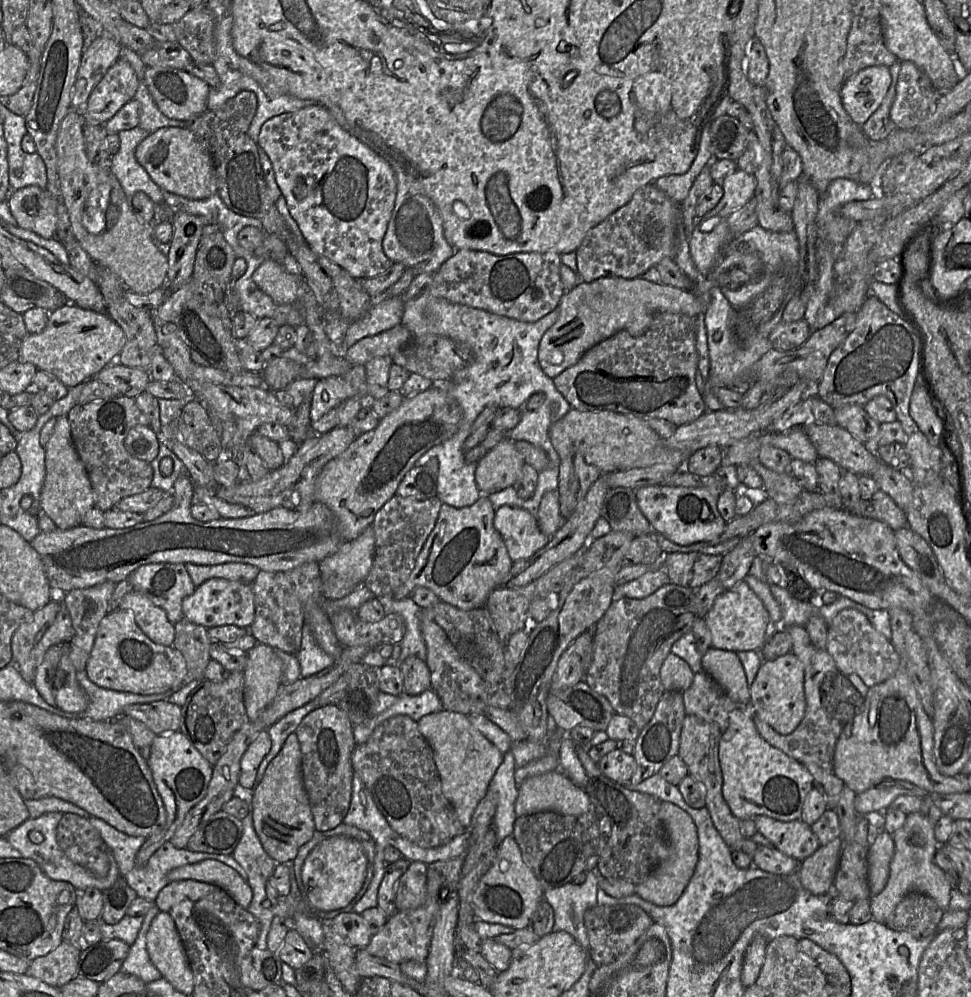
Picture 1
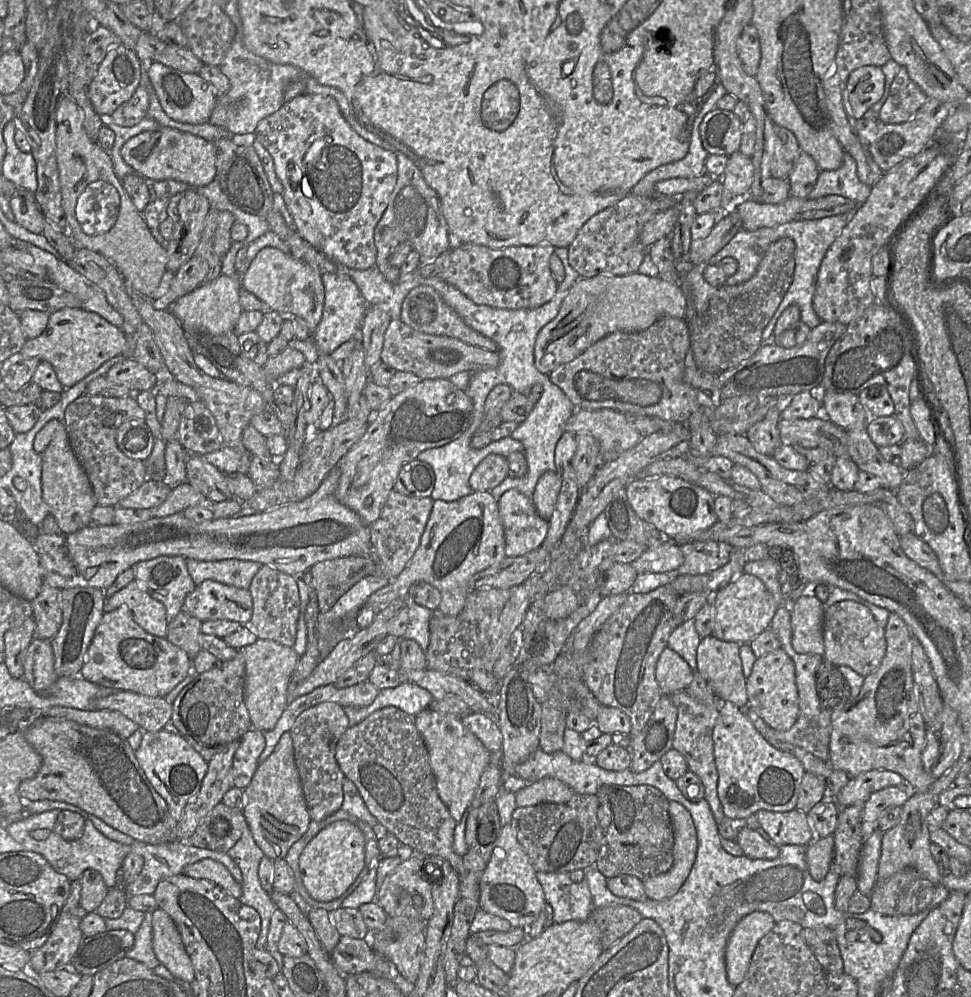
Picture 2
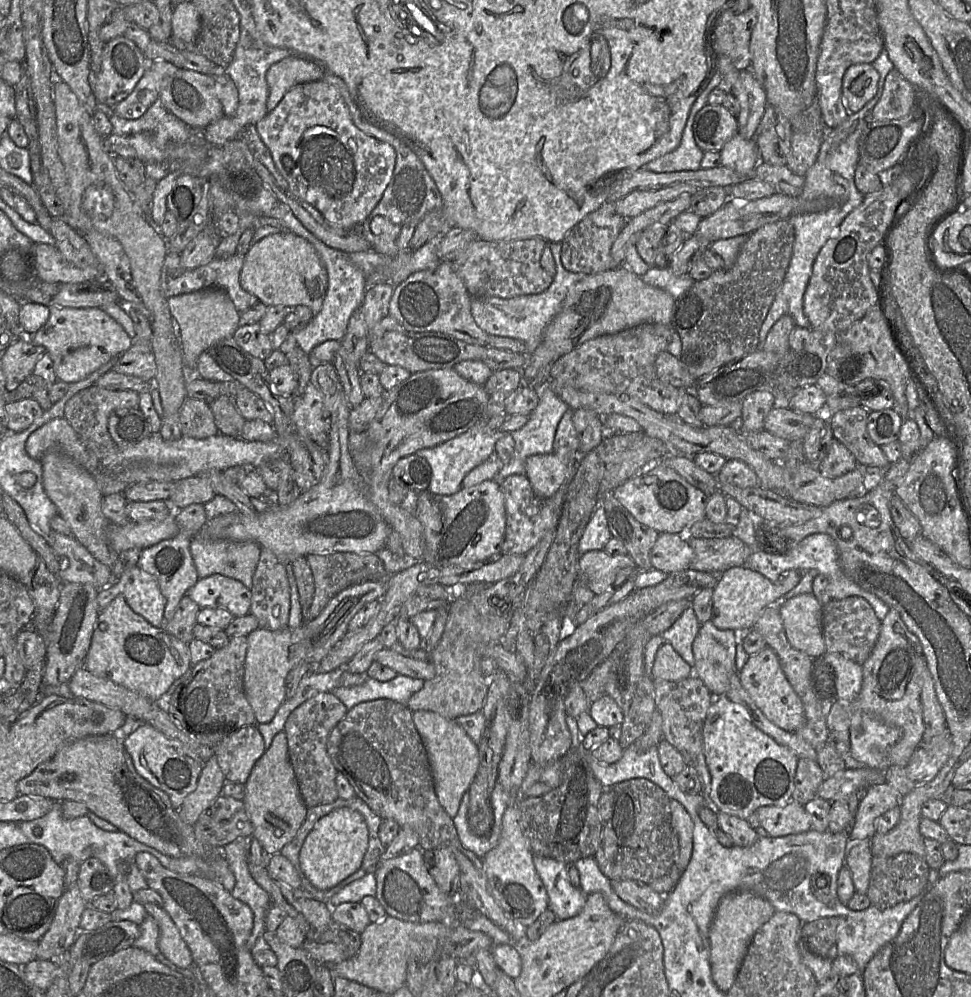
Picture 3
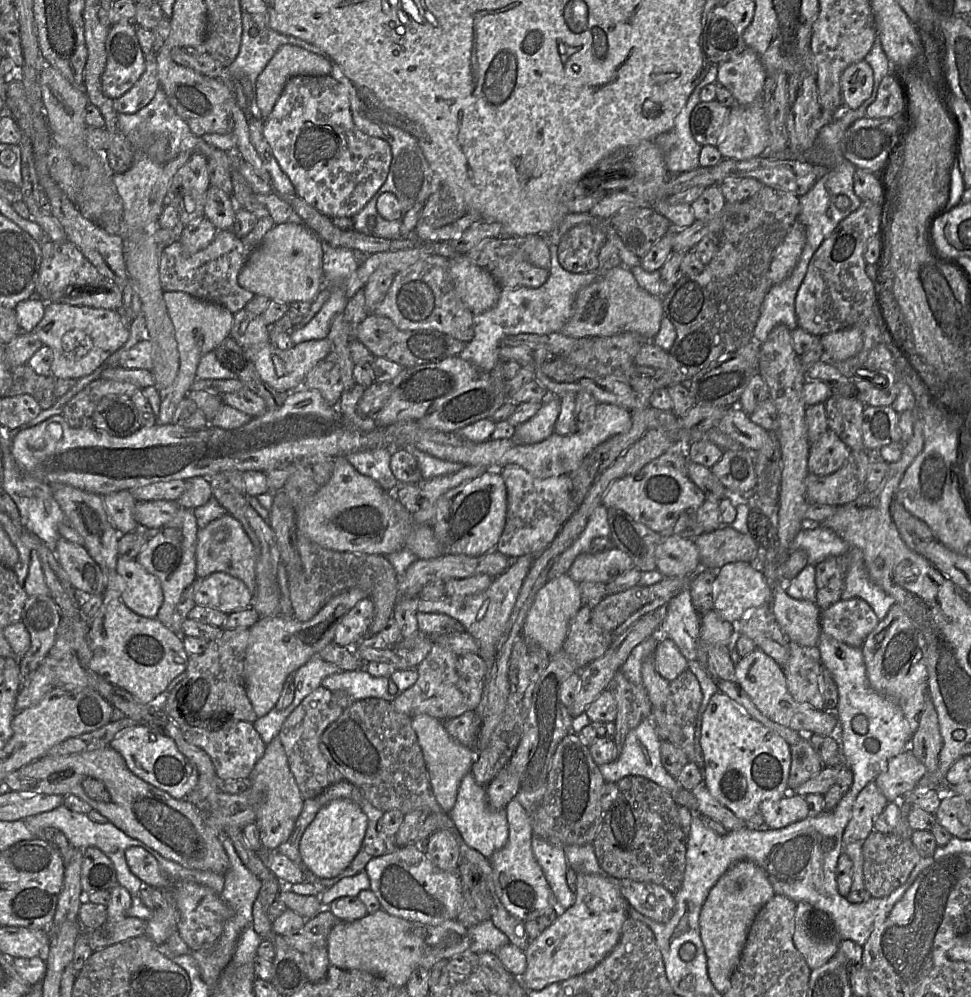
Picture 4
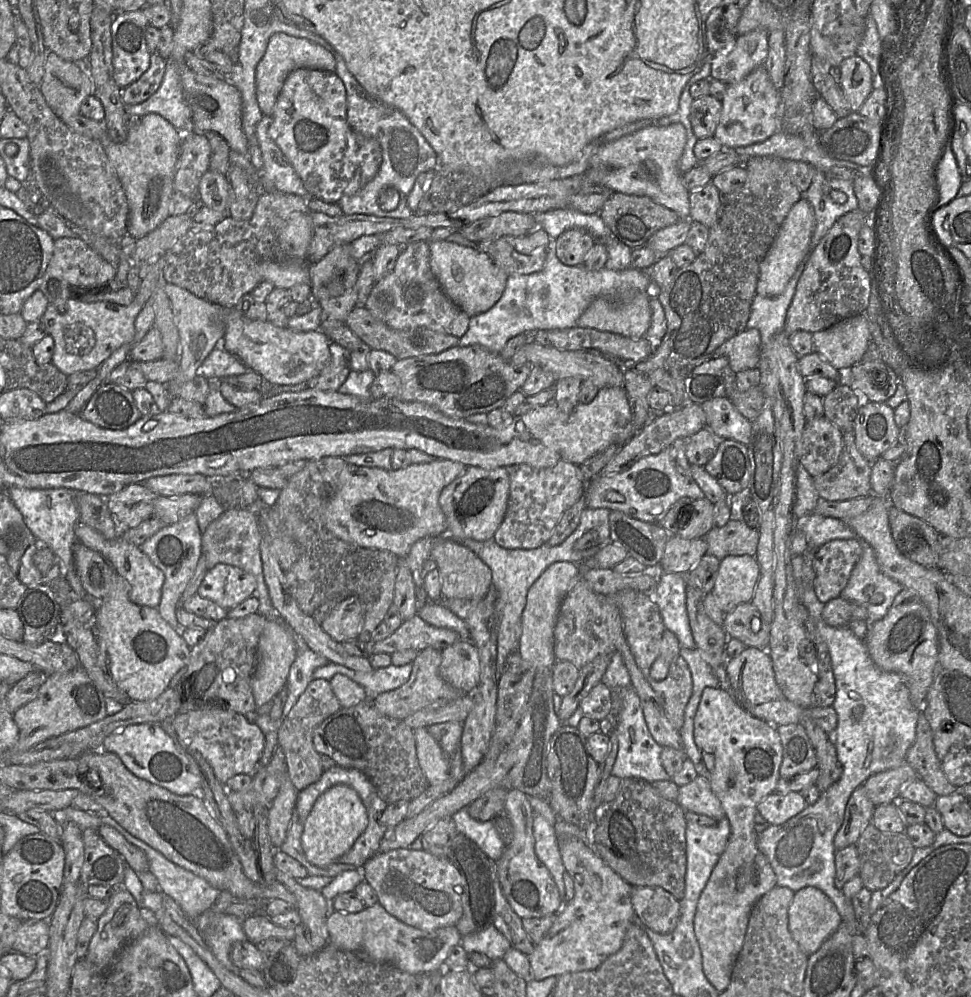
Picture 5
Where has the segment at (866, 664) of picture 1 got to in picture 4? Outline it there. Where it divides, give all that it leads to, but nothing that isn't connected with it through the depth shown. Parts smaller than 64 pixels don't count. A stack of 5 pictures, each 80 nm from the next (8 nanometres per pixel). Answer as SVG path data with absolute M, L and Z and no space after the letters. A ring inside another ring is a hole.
M861 598L840 599L821 611L821 631L848 646L862 648L879 619Z

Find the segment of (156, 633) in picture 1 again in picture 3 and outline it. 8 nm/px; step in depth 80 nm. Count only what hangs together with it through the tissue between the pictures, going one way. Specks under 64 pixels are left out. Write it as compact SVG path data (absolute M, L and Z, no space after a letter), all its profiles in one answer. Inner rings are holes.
M138 565L125 569L118 580L99 589L96 597L99 613L118 595L123 595L131 610L155 627L165 625L166 599L156 578Z

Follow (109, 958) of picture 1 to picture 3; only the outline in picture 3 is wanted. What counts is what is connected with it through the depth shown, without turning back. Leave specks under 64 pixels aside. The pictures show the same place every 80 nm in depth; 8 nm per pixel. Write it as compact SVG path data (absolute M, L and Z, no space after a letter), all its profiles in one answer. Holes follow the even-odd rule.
M111 920L93 931L80 931L69 949L69 970L76 960L86 961L90 966L116 952L133 946L140 935L140 926L128 920Z

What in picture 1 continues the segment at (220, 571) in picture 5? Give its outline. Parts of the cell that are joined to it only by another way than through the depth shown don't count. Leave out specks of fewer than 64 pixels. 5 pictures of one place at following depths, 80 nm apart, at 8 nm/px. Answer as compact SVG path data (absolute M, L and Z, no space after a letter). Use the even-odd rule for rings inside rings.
M211 578L196 587L194 593L183 600L183 616L206 628L236 625L249 629L255 619L252 584L243 584L223 578Z

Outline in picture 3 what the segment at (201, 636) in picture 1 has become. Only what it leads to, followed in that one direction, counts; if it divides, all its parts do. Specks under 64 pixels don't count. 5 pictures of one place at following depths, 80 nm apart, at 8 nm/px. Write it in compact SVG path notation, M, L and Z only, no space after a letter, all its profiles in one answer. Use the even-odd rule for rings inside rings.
M186 594L180 600L172 619L165 623L166 631L188 644L194 639L193 628L198 623L199 610L200 607Z

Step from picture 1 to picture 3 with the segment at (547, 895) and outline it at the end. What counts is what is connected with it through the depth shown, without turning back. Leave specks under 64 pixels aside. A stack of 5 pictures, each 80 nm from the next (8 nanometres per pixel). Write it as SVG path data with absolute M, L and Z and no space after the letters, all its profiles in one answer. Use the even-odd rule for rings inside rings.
M538 855L533 856L533 862L548 895L548 908L556 919L566 920L576 916L585 906L587 895L580 887L571 885L569 865Z

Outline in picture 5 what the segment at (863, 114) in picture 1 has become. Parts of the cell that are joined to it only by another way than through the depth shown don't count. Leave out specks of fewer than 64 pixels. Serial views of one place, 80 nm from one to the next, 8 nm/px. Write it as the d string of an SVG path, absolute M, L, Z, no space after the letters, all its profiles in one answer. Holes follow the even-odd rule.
M857 54L842 61L839 82L852 111L858 111L873 90L873 73L869 64Z

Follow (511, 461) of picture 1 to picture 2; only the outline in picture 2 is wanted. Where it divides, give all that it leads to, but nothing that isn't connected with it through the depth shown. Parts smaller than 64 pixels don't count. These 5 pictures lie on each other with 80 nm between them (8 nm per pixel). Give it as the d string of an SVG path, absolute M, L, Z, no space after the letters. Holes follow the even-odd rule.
M489 454L474 469L469 484L473 491L491 491L509 475L507 457Z

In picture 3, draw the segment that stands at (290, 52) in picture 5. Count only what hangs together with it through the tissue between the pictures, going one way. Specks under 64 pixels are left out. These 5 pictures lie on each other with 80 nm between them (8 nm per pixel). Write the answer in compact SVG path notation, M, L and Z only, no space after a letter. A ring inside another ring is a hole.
M292 55L273 64L266 73L269 89L267 110L271 112L292 87L321 80L326 70L319 63Z

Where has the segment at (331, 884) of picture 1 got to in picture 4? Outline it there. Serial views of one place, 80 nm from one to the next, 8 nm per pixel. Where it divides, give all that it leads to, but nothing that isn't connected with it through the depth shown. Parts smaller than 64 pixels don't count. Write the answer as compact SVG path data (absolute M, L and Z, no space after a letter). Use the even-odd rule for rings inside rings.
M336 799L323 806L306 828L299 851L304 864L320 878L333 878L349 867L359 852L367 829L367 816L351 800Z

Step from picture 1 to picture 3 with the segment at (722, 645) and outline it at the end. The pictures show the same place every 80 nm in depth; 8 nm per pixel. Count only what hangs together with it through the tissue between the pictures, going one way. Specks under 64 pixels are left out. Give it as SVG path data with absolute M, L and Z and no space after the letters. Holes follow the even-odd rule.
M744 566L732 567L720 573L712 594L711 620L714 626L738 633L750 630L762 610L783 600L784 595L797 585L803 572L806 571L790 569L775 582Z

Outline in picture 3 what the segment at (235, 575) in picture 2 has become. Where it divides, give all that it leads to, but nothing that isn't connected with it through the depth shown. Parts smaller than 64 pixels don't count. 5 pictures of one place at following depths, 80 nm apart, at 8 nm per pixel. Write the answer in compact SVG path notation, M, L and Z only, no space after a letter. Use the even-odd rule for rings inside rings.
M200 535L193 538L190 552L199 579L220 574L252 588L260 546L250 541L210 540Z

